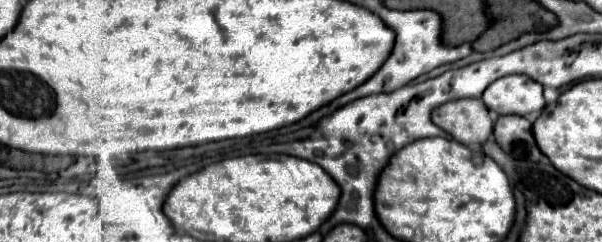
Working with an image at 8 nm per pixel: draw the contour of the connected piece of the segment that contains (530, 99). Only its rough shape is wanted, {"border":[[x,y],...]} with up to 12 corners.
{"border":[[505,76],[481,96],[501,116],[545,108],[541,84]]}

